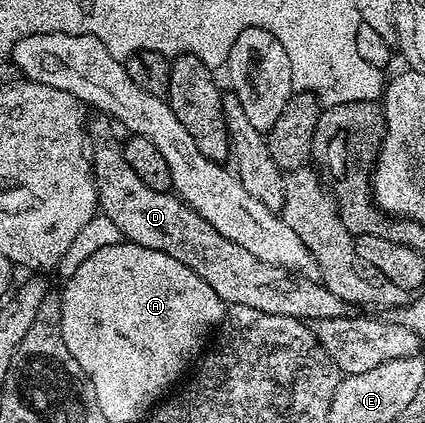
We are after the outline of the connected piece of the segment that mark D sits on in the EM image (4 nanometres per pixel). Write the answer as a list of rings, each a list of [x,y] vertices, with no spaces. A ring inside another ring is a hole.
[[[101,114],[95,117],[95,120],[93,117],[89,121],[88,136],[94,139],[92,167],[98,206],[103,215],[116,222],[129,243],[160,250],[176,258],[176,262],[184,262],[184,266],[200,274],[200,278],[204,278],[204,282],[220,294],[223,304],[227,306],[252,306],[252,310],[264,310],[264,314],[280,314],[303,322],[347,315],[347,303],[336,298],[336,294],[332,294],[325,284],[268,262],[260,262],[260,258],[248,254],[244,246],[236,246],[219,234],[173,191],[161,192],[144,186],[144,182],[136,178],[132,166],[124,162],[119,141],[114,141],[116,128],[110,117]]]

